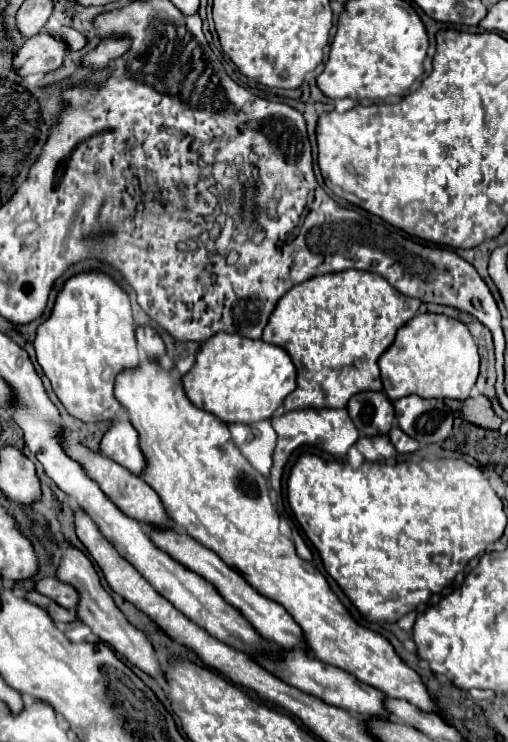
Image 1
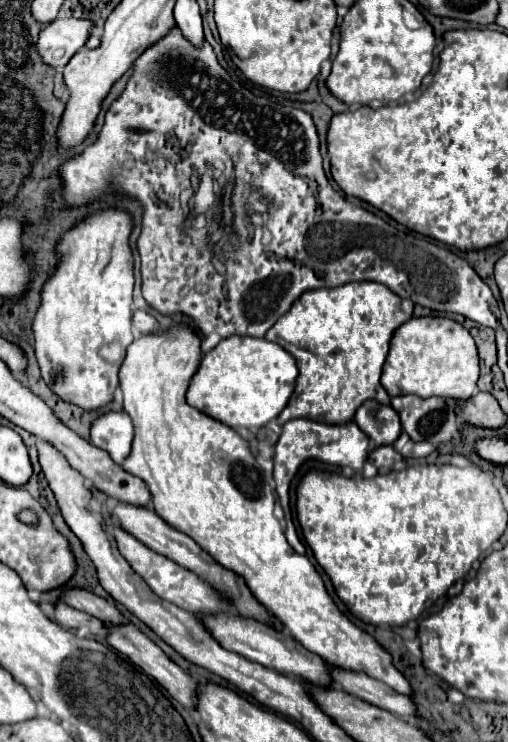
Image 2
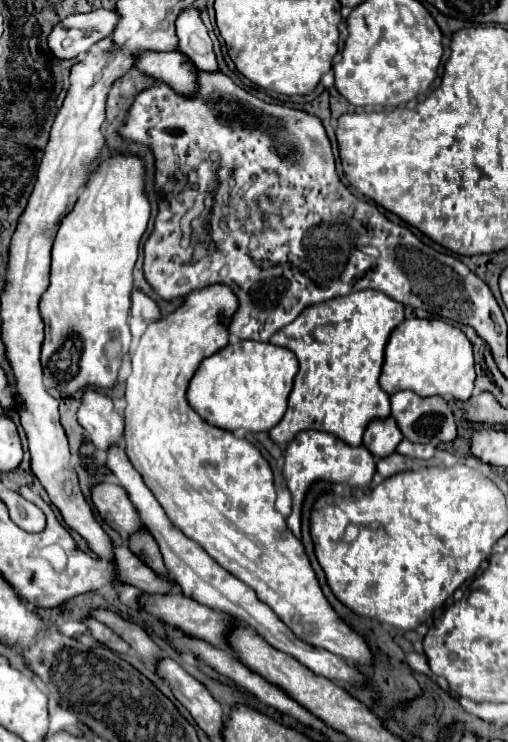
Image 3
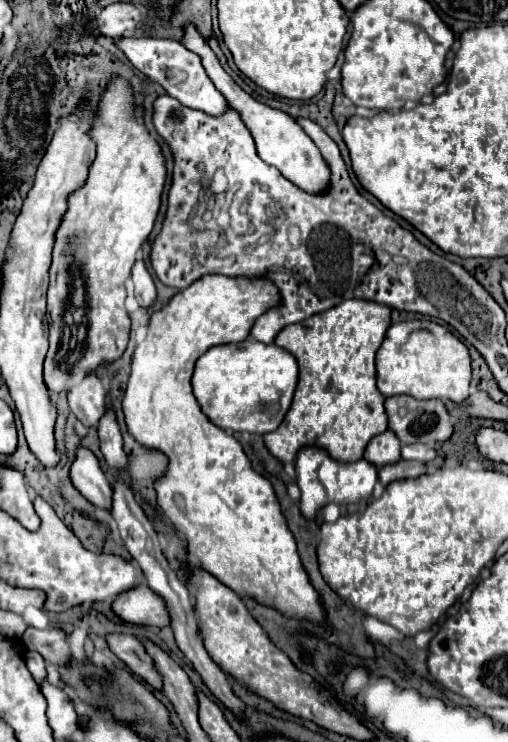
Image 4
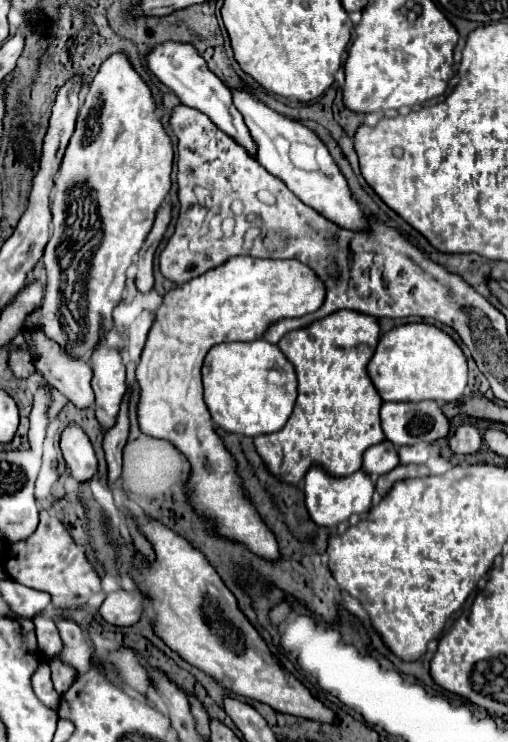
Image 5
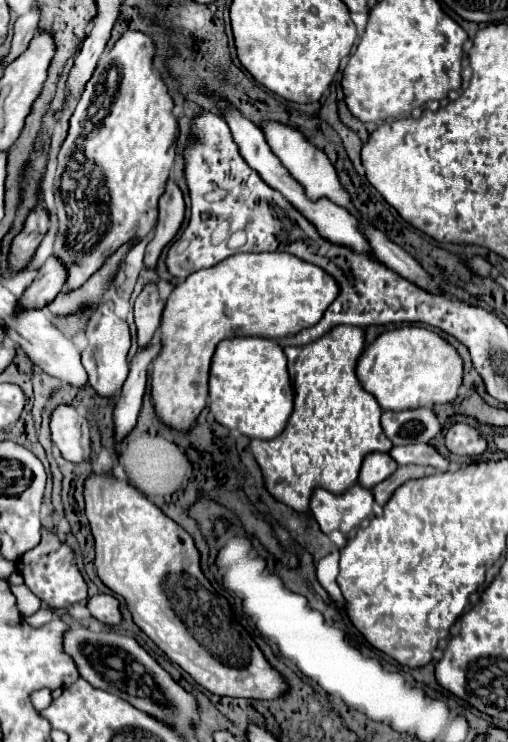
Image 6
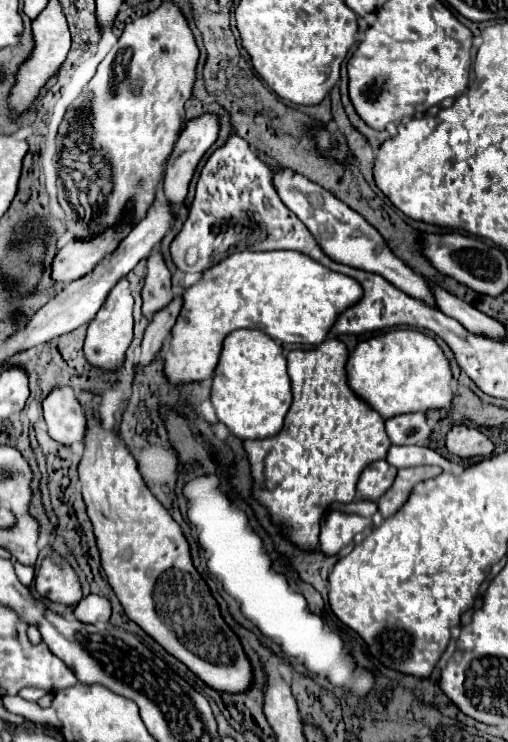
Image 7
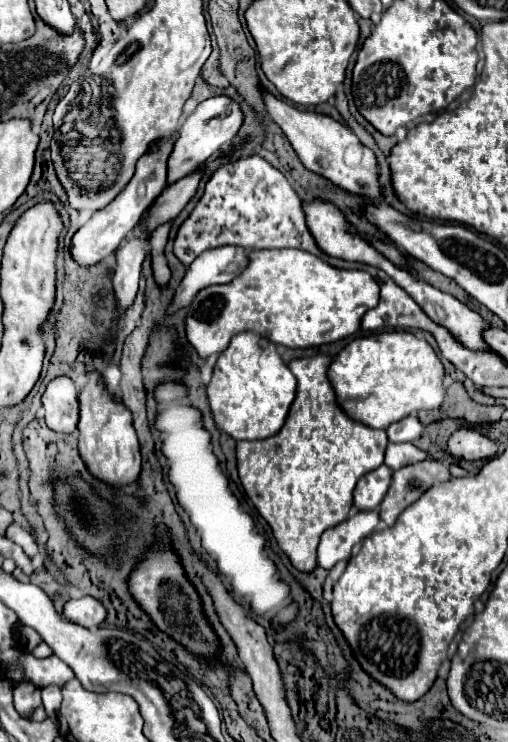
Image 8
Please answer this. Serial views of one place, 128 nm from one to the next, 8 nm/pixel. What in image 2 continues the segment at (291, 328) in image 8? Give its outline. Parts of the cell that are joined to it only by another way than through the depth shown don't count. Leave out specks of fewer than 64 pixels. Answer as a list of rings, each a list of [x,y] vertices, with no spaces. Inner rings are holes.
[[[174,326],[162,336],[144,336],[134,340],[128,350],[124,364],[120,366],[120,388],[124,394],[124,412],[134,424],[134,442],[128,460],[122,464],[124,470],[142,478],[152,492],[152,504],[156,514],[166,520],[172,528],[194,538],[200,548],[216,558],[224,568],[244,576],[250,592],[258,598],[268,612],[282,620],[286,630],[304,644],[310,652],[328,660],[334,666],[352,672],[364,672],[404,696],[412,696],[412,686],[402,672],[392,664],[392,656],[358,626],[354,626],[328,596],[324,582],[312,562],[306,556],[294,552],[288,544],[280,522],[274,518],[274,494],[262,476],[262,468],[256,464],[248,442],[238,436],[236,430],[206,416],[204,412],[186,404],[186,390],[192,374],[200,364],[200,338],[188,326]]]

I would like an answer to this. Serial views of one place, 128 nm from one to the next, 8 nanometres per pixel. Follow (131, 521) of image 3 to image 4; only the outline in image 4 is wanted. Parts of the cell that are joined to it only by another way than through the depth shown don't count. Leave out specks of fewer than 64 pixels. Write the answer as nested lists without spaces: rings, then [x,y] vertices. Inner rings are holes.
[[[78,450],[70,468],[70,478],[88,502],[100,510],[108,510],[108,504],[112,504],[112,484],[108,484],[108,476],[100,470],[100,464],[90,450]]]

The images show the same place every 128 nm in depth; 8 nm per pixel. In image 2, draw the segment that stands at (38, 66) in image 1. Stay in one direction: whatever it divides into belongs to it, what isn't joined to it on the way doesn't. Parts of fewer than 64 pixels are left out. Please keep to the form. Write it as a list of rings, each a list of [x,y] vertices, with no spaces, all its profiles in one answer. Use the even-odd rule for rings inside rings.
[[[54,20],[42,28],[36,52],[40,52],[40,58],[48,66],[62,68],[84,46],[92,26],[90,20]]]

